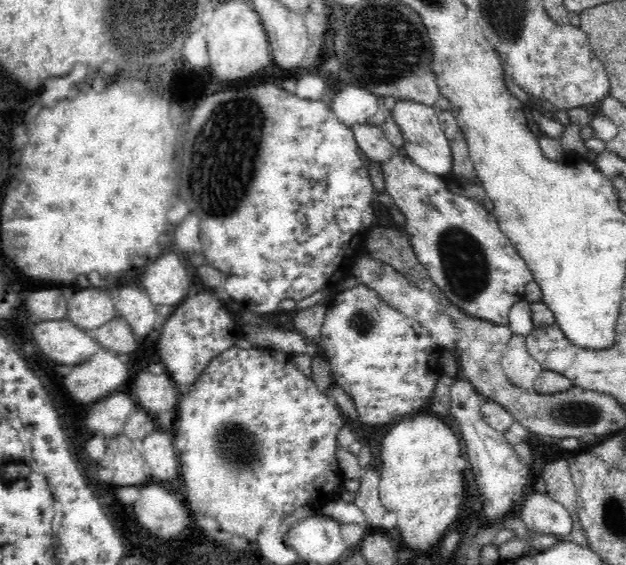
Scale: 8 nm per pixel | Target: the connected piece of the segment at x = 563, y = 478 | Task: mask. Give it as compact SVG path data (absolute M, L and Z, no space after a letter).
M571 458L569 460L555 460L555 462L547 464L543 468L541 476L543 476L545 484L547 484L547 494L555 502L565 506L569 510L569 514L571 514L573 530L571 530L571 536L567 536L567 540L589 548L587 534L585 534L583 524L581 524L579 516L577 516L577 486L575 486L573 476L571 476Z

